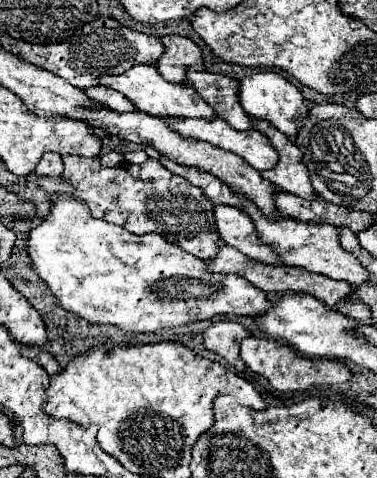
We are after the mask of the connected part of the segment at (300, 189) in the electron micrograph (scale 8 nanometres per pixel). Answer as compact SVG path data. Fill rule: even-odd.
M252 117L252 127L256 131L264 133L270 139L272 147L280 155L278 163L272 169L262 171L262 177L268 179L272 185L276 185L282 191L294 193L294 195L298 195L302 199L314 199L316 193L314 193L312 185L310 185L308 169L306 169L306 165L302 161L300 149L284 133L274 129L268 121Z

